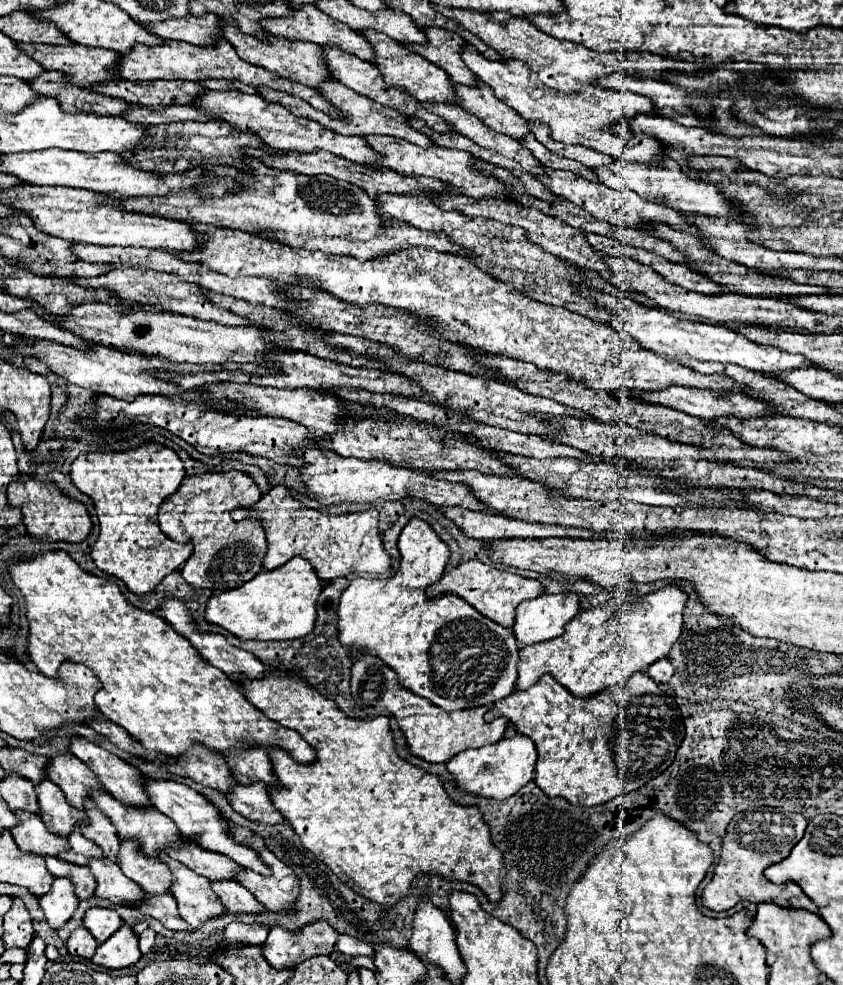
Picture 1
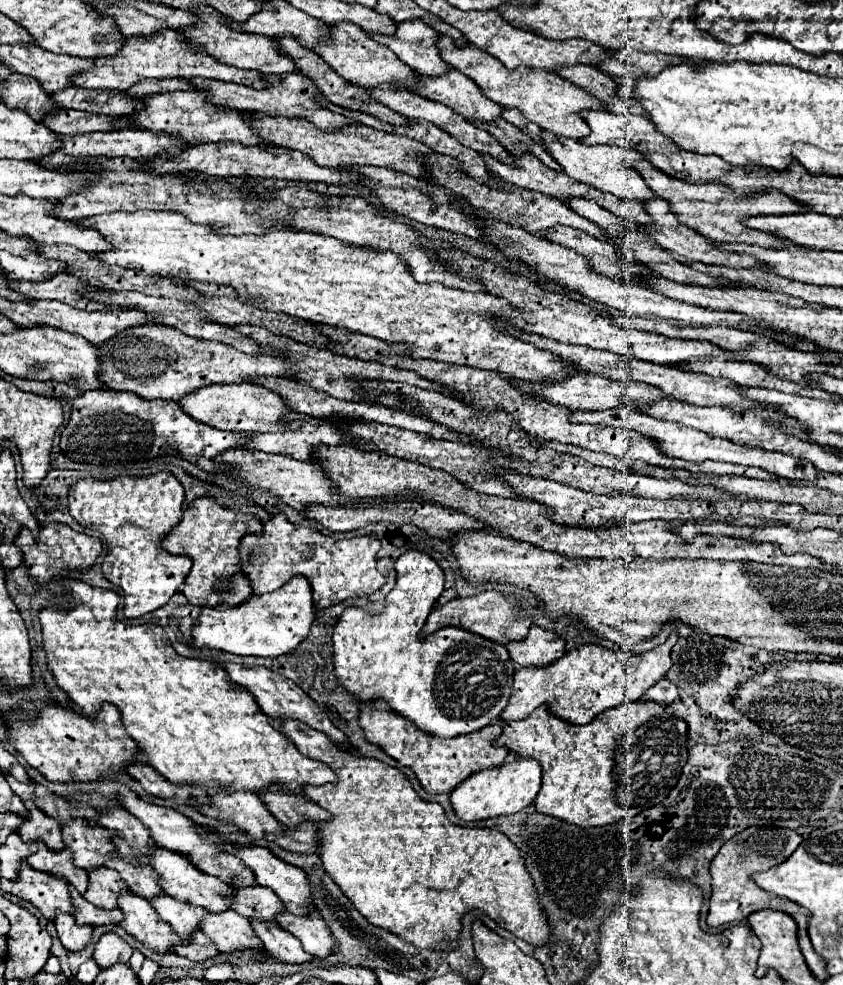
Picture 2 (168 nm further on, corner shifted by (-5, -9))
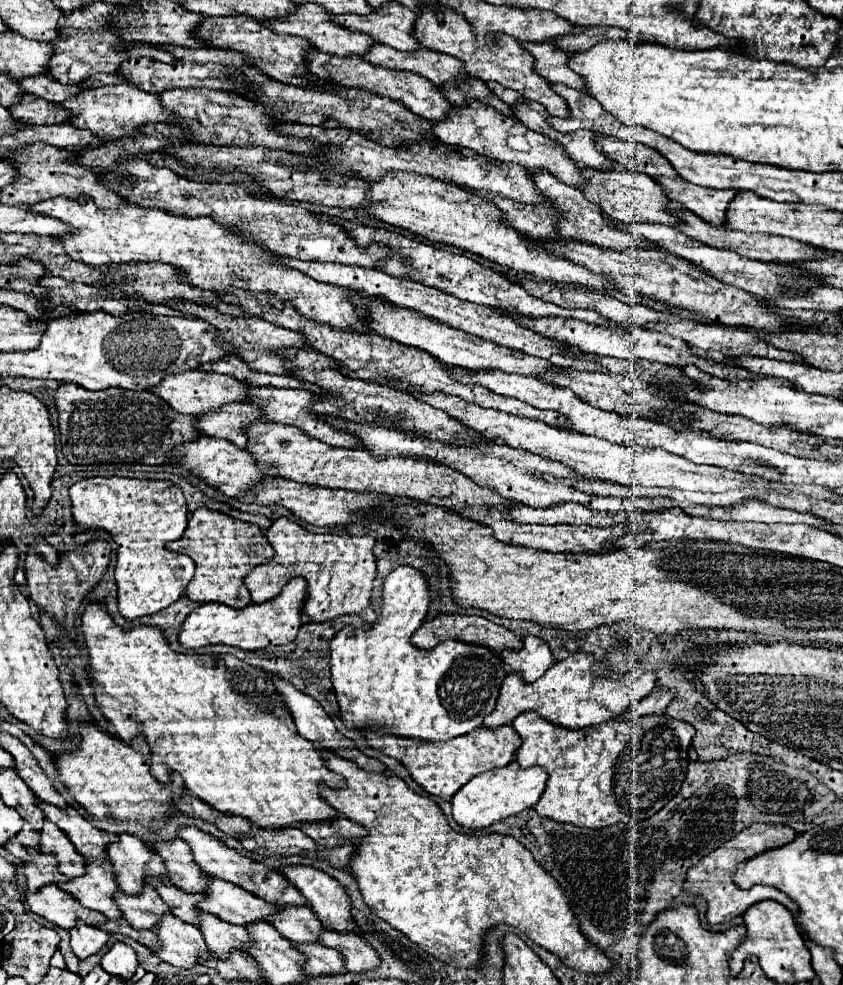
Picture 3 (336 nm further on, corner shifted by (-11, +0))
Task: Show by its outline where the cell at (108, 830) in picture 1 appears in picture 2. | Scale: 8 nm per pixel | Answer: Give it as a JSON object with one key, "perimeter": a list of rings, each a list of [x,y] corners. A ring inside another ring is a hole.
{"perimeter":[[[112,854],[112,858],[108,858],[106,862],[108,868],[118,870],[120,878],[128,884],[128,888],[136,894],[140,894],[142,898],[152,898],[162,894],[162,888],[156,882],[156,874],[152,874],[152,870],[142,870],[140,866],[134,866],[132,862],[120,858],[118,854]]]}

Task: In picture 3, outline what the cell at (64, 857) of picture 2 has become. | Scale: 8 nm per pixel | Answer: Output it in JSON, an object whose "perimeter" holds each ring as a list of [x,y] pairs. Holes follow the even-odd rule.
{"perimeter":[[[90,861],[86,865],[84,877],[76,877],[68,883],[60,883],[58,887],[70,893],[84,907],[100,911],[108,919],[122,917],[122,911],[114,903],[114,895],[120,891],[120,887],[110,861]]]}

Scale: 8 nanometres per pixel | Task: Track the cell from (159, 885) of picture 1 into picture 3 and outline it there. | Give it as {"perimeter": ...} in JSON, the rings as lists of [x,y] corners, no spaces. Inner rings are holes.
{"perimeter":[[[200,913],[200,929],[206,939],[206,945],[212,953],[216,953],[220,959],[228,959],[232,951],[246,951],[246,941],[250,941],[250,935],[246,935],[244,927],[230,925],[210,913]]]}

